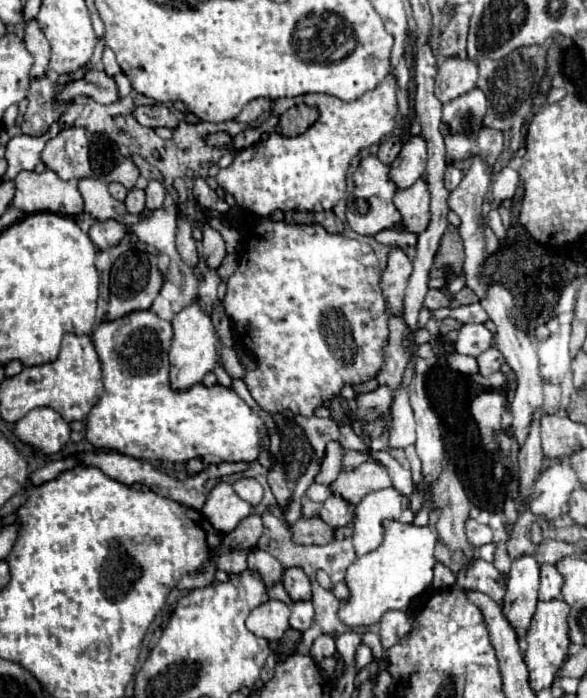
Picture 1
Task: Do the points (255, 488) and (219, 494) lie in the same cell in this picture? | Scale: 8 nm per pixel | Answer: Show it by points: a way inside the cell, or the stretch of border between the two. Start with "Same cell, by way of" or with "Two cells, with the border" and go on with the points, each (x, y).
Two cells, with the border (232, 484), (233, 488), (235, 489), (235, 492), (243, 500), (246, 500), (249, 504), (252, 504), (253, 507)

